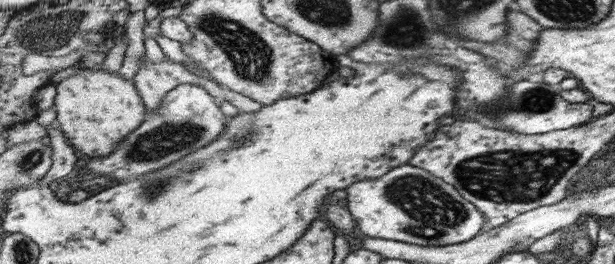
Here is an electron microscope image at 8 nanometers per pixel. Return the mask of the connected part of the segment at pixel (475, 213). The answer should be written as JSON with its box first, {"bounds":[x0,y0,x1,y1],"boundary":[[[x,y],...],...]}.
{"bounds":[346,163,486,247],"boundary":[[[410,163],[393,168],[382,178],[360,180],[346,192],[347,208],[355,218],[359,234],[372,238],[443,247],[476,238],[486,224],[484,213],[460,195],[454,185]]]}

